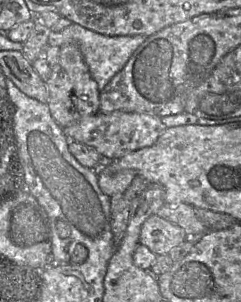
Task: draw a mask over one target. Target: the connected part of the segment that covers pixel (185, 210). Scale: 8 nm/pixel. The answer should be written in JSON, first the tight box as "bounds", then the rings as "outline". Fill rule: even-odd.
{"bounds":[156,203,208,243],"outline":[[[186,203],[164,204],[156,215],[183,228],[187,234],[187,240],[195,243],[208,231],[195,209]]]}

